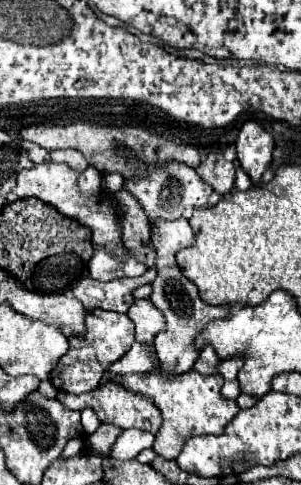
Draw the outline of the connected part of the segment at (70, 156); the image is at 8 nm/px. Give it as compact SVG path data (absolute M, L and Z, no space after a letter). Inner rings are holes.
M53 150L53 152L51 152L51 162L67 164L69 168L79 170L79 172L83 172L83 170L89 166L87 160L83 158L83 154L77 152L77 150Z

